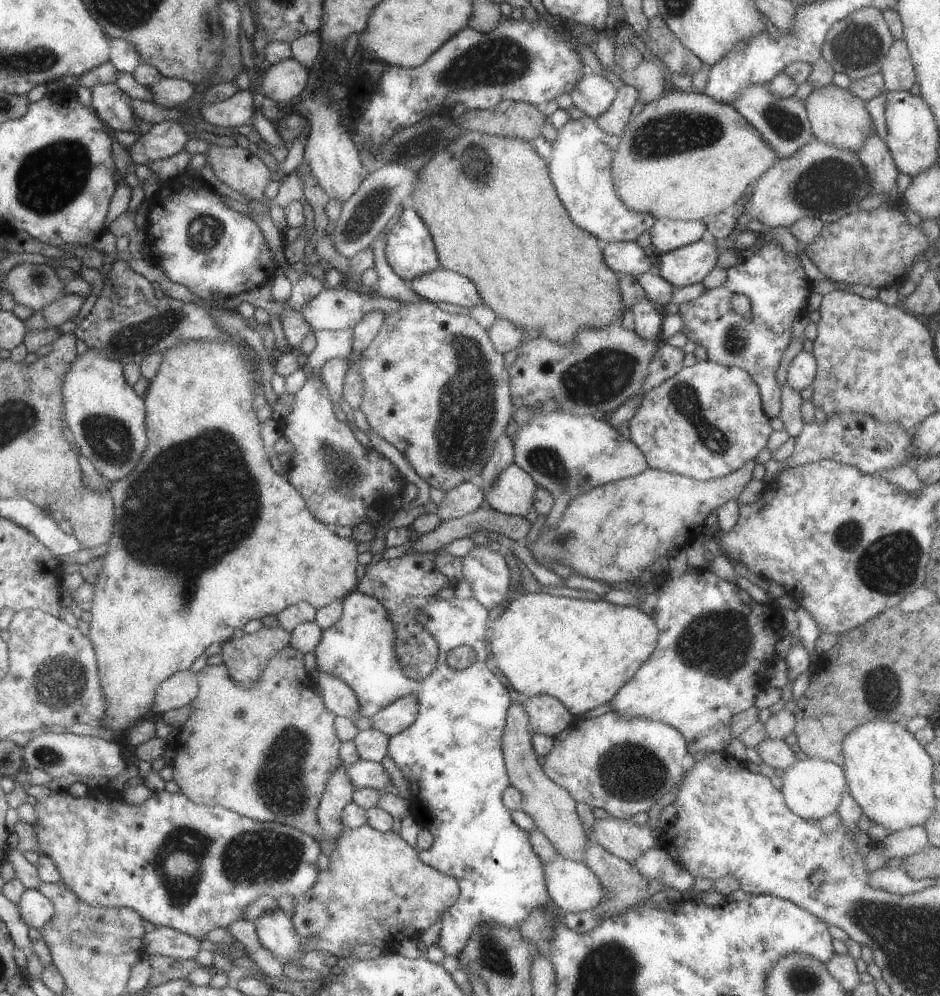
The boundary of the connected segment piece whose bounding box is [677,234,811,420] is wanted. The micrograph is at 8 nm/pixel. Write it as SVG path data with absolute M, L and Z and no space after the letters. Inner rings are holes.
M758 234L751 246L736 250L735 263L726 270L725 281L720 286L703 289L696 299L677 305L677 314L682 322L680 332L686 336L686 340L703 346L708 361L744 370L756 384L763 412L769 420L778 417L780 413L780 385L775 381L773 373L789 343L790 326L805 311L811 293L811 282L805 277L798 257L785 254L778 244L771 243L762 234ZM732 293L741 293L749 300L749 314L745 318L733 312L726 301L726 297Z

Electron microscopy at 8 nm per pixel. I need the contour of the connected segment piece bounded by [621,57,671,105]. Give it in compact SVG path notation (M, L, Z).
M657 57L653 60L642 60L634 69L624 71L621 75L623 84L630 84L639 90L639 100L646 105L650 100L669 92L670 86L661 77L662 63Z

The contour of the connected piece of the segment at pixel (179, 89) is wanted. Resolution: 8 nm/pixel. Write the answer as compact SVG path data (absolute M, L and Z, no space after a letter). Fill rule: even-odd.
M160 77L149 89L153 103L163 108L179 107L196 92L195 86L190 82L175 77Z

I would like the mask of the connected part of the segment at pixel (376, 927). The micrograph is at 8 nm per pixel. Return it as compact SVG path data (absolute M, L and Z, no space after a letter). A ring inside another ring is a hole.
M361 825L352 829L345 829L335 839L334 851L330 854L328 865L324 871L318 871L318 875L315 877L314 883L300 895L294 896L293 908L287 913L292 927L295 929L297 936L300 938L300 944L302 948L307 951L319 950L335 956L337 959L348 958L351 949L357 945L373 945L380 949L394 950L395 947L401 942L401 940L407 940L409 938L414 941L415 938L421 934L426 928L438 920L440 914L449 908L450 904L457 898L458 886L457 881L450 876L441 874L434 868L423 864L417 856L417 850L415 847L409 846L406 842L402 841L402 838L394 831L387 831L382 833L372 829L369 825Z

